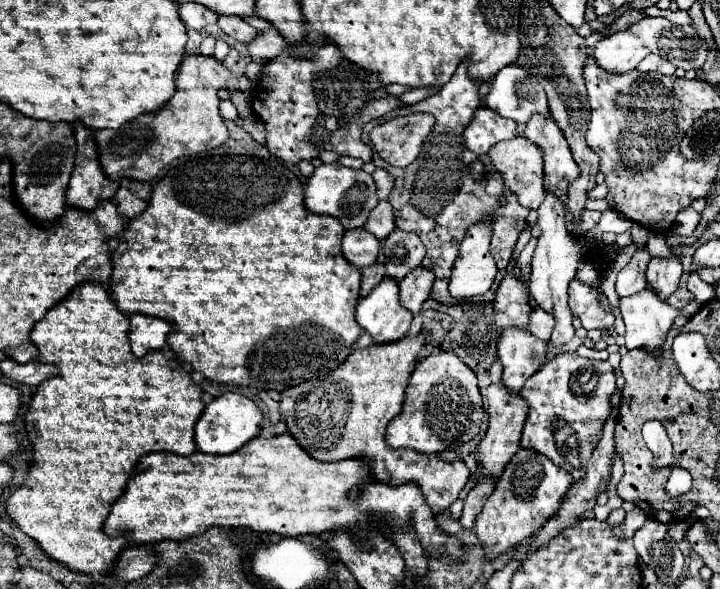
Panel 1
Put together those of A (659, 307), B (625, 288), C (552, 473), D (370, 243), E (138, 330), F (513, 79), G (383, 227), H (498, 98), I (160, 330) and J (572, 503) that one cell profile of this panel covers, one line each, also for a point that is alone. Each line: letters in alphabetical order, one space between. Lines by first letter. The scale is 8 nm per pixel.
A
B
C
D
E I
F H
G
J

